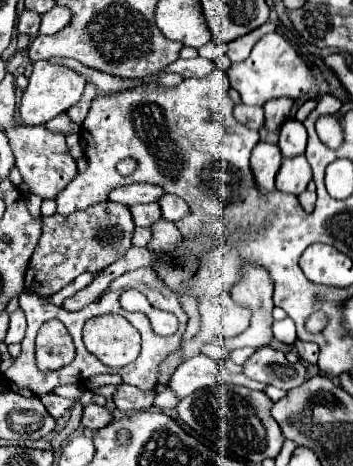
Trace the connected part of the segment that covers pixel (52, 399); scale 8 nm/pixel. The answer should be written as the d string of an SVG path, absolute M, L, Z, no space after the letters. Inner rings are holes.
M46 394L46 396L42 396L40 398L42 400L42 404L46 406L46 410L54 416L54 418L60 418L68 408L72 408L72 404L76 402L76 400L70 400L70 398L60 398L60 396L56 396L56 394Z

